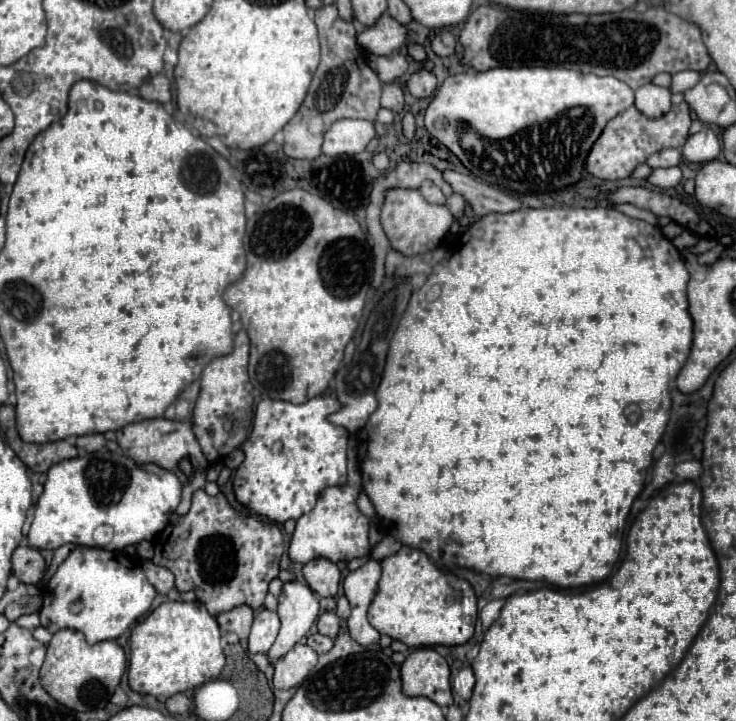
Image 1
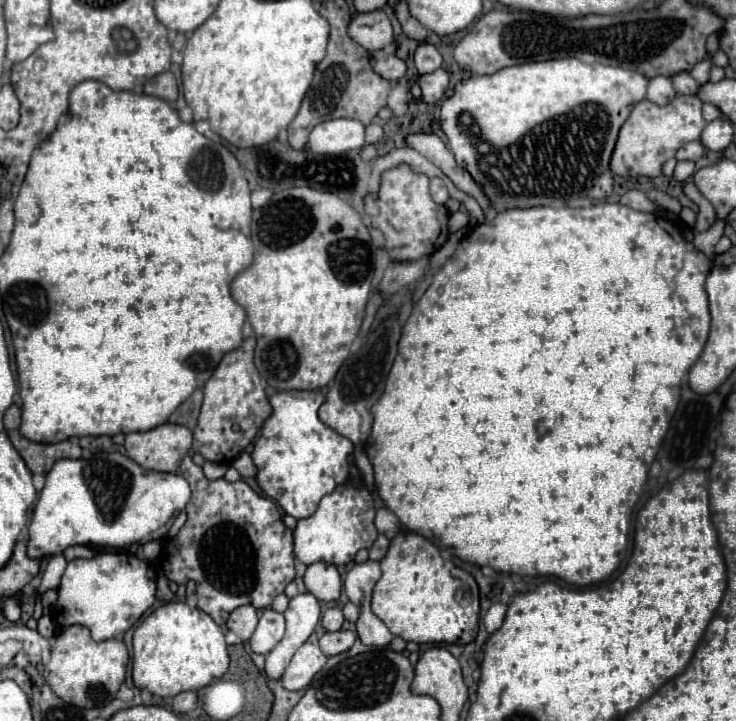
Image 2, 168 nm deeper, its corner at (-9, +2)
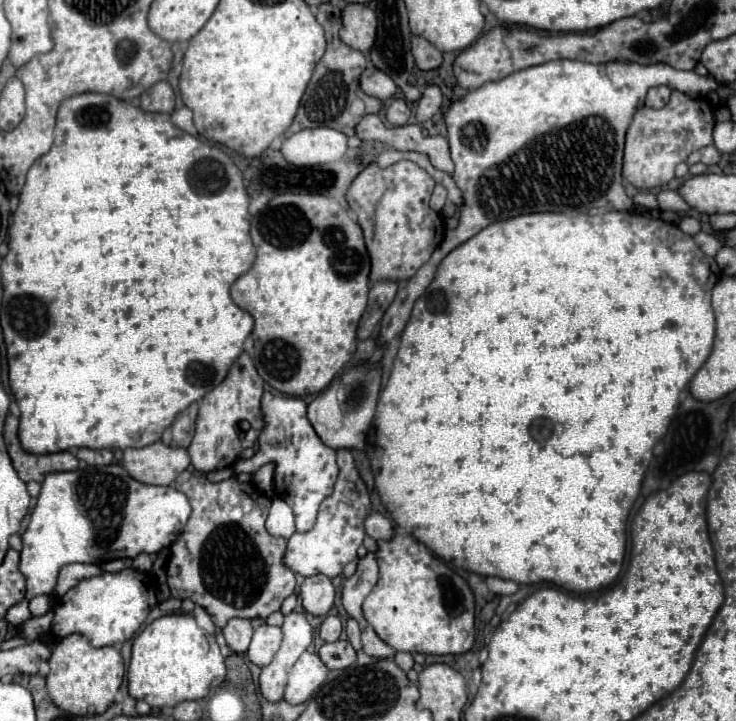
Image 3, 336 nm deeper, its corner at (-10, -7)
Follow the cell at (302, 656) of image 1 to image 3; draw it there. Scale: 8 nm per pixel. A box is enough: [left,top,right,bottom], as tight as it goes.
[285,651,327,705]

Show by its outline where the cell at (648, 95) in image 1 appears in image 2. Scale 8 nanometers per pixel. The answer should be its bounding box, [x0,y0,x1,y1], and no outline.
[646,76,676,106]

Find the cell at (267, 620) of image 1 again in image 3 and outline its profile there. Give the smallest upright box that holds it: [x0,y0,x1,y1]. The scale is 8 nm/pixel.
[247,623,283,667]

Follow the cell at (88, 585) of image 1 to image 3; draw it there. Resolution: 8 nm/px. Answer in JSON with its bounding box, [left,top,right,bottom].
[51,569,157,647]

